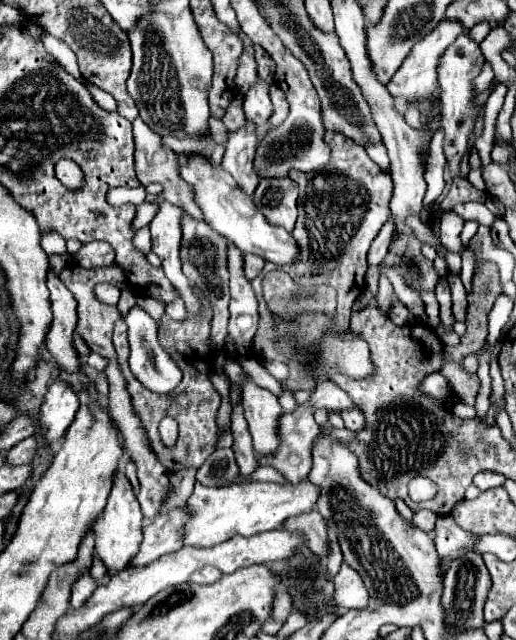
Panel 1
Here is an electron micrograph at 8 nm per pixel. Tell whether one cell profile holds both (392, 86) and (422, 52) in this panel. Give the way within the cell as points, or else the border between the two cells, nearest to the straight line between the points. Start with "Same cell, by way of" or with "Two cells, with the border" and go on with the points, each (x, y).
Same cell, by way of (403, 90)

